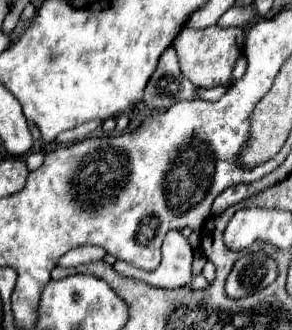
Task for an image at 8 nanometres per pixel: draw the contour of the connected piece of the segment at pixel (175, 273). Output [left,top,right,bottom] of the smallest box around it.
[113,230,193,288]

